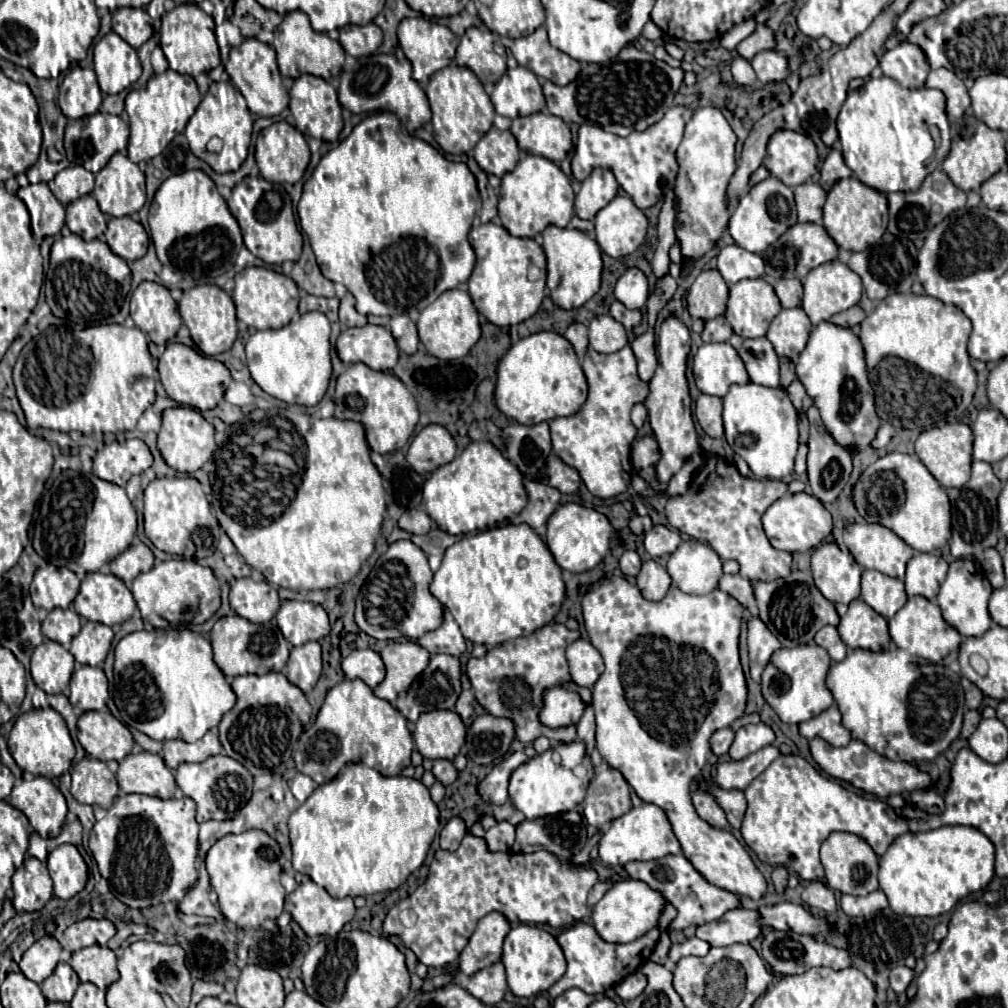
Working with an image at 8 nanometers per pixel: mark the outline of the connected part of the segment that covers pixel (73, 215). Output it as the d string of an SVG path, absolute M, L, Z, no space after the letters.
M83 195L67 205L67 227L85 241L97 239L107 229L107 217L99 211L93 195Z

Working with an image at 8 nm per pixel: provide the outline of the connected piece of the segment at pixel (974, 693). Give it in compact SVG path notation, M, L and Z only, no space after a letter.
M967 683L965 685L965 705L969 709L979 709L981 701L983 701L983 693L973 683Z

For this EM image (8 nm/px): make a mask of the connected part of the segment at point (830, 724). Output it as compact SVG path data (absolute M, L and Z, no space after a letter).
M831 705L817 717L801 723L799 735L803 735L805 739L821 737L833 747L845 747L851 741L851 733L841 725L841 713L835 705Z

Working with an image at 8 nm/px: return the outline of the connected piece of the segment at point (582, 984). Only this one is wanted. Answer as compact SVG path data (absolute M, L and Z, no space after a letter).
M573 925L561 933L561 949L567 959L567 971L565 975L549 987L549 997L555 999L561 993L565 993L571 987L577 987L589 995L601 995L609 987L621 983L625 977L635 973L643 963L649 961L657 939L659 939L659 929L651 929L643 937L631 941L631 943L607 943L599 937L593 925Z

